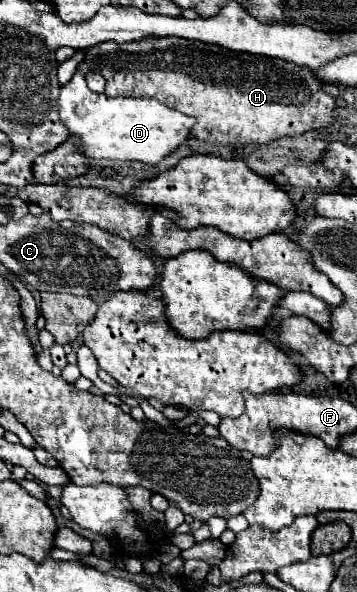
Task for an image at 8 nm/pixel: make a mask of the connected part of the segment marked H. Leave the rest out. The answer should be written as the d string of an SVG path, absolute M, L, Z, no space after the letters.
M147 37L129 45L113 41L99 43L87 49L85 61L89 69L99 71L109 87L109 97L151 97L163 105L187 113L197 119L193 137L217 145L229 143L269 143L281 137L303 135L307 131L333 123L335 97L323 91L323 81L309 69L283 61L251 53L235 53L219 45L203 41L189 41L179 37Z

